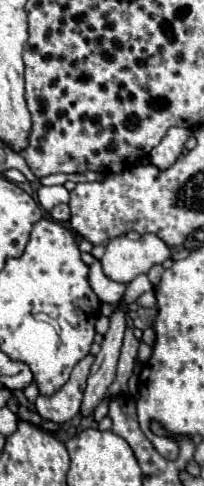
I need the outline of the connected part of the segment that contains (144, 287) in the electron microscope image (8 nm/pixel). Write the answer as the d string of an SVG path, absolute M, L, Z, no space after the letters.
M146 274L138 275L134 281L130 281L128 283L128 289L126 289L126 295L124 295L124 303L134 303L142 293L146 293L146 291L152 291L154 287L152 287L152 283L148 281L148 277Z

